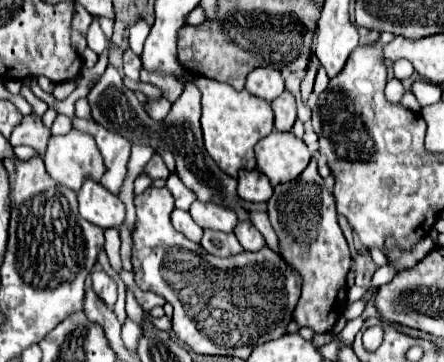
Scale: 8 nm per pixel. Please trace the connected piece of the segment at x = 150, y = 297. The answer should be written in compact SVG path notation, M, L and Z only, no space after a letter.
M121 270L121 272L119 272L119 278L125 282L127 290L133 292L135 300L139 302L139 306L141 306L145 312L149 312L149 310L155 308L155 306L163 306L163 304L165 304L163 296L159 296L159 294L155 294L155 292L143 292L143 290L133 282L133 272L123 272L123 270Z

